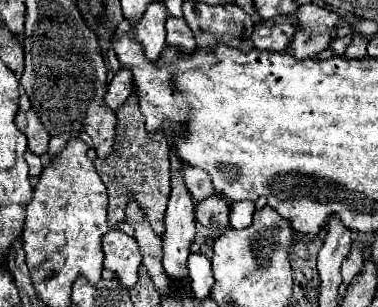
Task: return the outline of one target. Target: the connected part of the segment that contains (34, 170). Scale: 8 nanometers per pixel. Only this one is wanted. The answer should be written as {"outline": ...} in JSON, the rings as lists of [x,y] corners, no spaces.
{"outline":[[[27,149],[27,151],[25,151],[25,161],[27,161],[27,165],[29,165],[29,175],[31,175],[33,179],[39,177],[41,171],[43,171],[43,161],[41,161],[41,157],[35,155],[35,153],[31,153],[31,151]]]}

